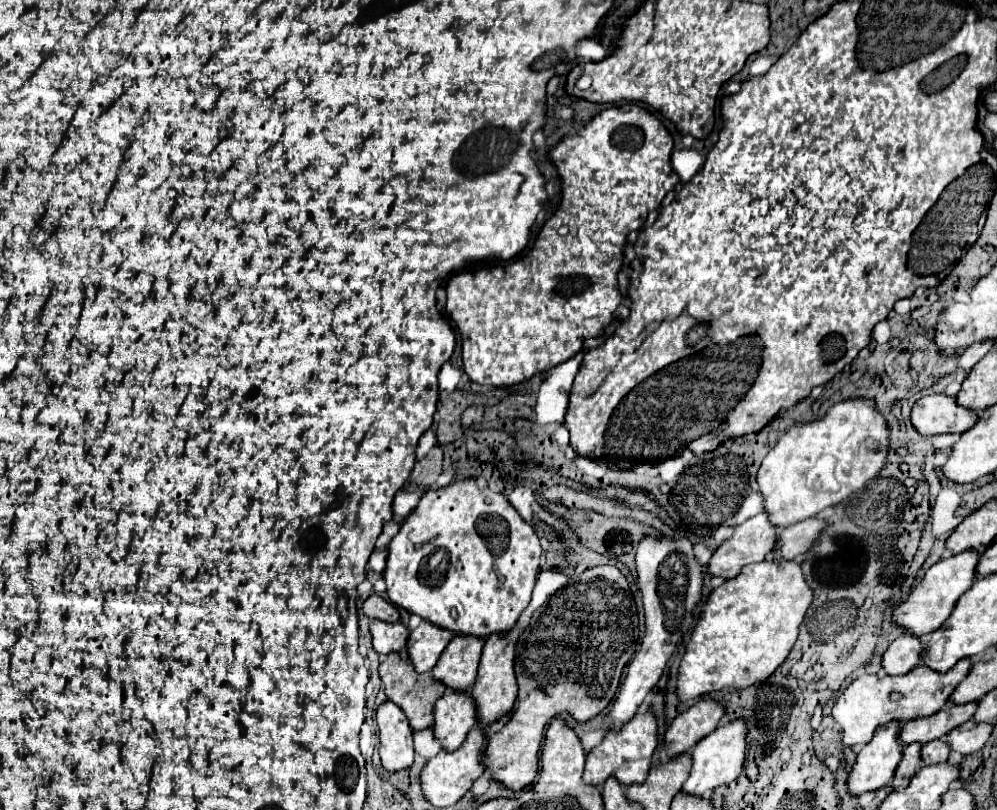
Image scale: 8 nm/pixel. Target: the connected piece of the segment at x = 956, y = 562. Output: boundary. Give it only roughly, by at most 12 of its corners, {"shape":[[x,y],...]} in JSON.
{"shape":[[980,552],[936,562],[894,610],[916,636],[940,628],[974,584]]}

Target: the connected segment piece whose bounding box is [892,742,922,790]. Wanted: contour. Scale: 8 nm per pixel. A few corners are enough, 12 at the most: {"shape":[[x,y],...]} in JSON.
{"shape":[[908,744],[892,786],[904,790],[920,768],[922,744]]}

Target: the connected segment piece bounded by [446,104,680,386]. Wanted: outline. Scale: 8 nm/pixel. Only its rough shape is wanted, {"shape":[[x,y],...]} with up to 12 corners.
{"shape":[[612,106],[550,150],[528,256],[462,272],[464,372],[512,386],[622,304],[626,238],[680,182],[668,128]]}

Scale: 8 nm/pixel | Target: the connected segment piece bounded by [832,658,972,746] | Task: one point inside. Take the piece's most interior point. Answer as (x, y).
(865, 705)

